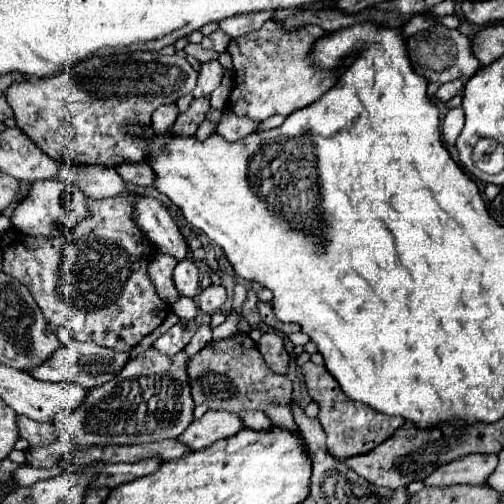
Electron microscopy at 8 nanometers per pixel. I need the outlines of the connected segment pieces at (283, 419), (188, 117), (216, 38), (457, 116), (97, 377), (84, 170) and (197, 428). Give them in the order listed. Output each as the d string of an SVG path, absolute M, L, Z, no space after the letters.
M279 405L279 407L269 407L265 413L269 415L269 419L271 419L275 425L289 429L289 431L297 433L297 437L301 437L301 439L303 439L303 435L299 433L297 423L293 421L293 409L291 409L289 405L287 405L287 407L281 407L281 405Z
M201 97L201 99L195 99L191 103L191 107L181 113L173 125L173 131L177 135L183 135L183 137L193 137L197 127L205 121L205 113L209 111L209 97Z
M217 29L215 33L203 37L201 47L203 47L203 49L213 49L213 51L221 53L221 51L225 51L225 45L227 45L227 43L229 43L229 35L223 35L223 33Z
M453 107L449 109L449 113L443 119L443 137L449 145L455 143L455 139L459 137L463 129L463 107Z
M73 341L71 345L61 345L53 353L53 357L45 359L35 369L27 369L27 373L31 377L35 377L35 379L41 379L41 381L51 381L51 383L69 381L69 383L77 383L77 385L81 385L85 389L91 389L91 387L103 385L109 379L113 379L127 361L129 361L129 353L113 353L111 349L103 349L103 347L93 345L93 343Z
M63 165L61 177L67 185L77 185L85 195L91 199L107 199L127 195L129 187L115 171L115 167L93 165L93 167L77 167L77 165Z
M207 411L201 419L195 419L189 429L179 437L185 445L189 445L193 451L211 447L215 441L231 437L245 429L241 417L237 413L225 413L225 411Z

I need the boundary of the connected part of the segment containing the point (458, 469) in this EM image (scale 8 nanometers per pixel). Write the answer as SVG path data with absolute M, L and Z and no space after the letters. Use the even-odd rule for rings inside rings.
M465 455L433 471L425 485L451 487L451 485L473 485L483 483L497 467L497 455Z

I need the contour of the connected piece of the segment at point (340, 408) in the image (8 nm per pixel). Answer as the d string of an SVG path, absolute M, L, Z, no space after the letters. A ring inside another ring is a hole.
M309 361L301 367L301 371L305 375L311 401L319 405L319 421L323 425L323 431L327 433L327 449L335 459L345 459L349 455L367 453L375 449L379 443L389 439L405 423L403 417L389 417L363 403L351 401L341 391L339 383L331 377L331 373L325 369L325 365L315 365L313 361Z

